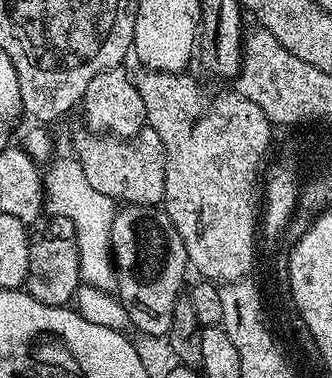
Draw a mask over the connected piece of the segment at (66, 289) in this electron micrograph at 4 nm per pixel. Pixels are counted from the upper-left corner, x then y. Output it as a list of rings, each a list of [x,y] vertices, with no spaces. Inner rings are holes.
[[[42,216],[29,230],[29,271],[24,289],[39,304],[69,306],[78,286],[82,285],[77,234],[71,219],[64,216]]]

